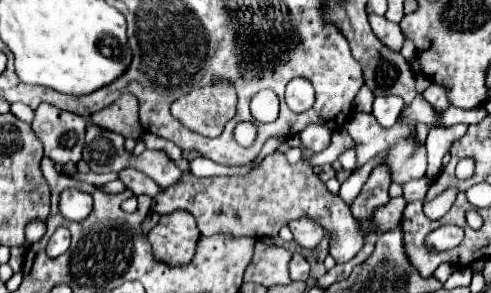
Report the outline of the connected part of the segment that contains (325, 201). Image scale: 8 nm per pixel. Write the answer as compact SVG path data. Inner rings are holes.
M273 153L273 155L265 157L263 163L255 171L251 171L247 177L203 177L203 179L197 179L195 175L183 175L181 183L167 187L165 193L153 197L153 211L155 213L167 215L175 209L189 211L195 217L201 235L231 235L231 237L253 237L253 239L255 237L257 239L277 237L277 233L283 225L289 225L289 221L293 221L293 219L307 217L307 219L319 223L329 233L329 253L337 263L347 263L349 259L353 259L359 253L359 249L363 247L365 235L367 235L365 231L361 231L363 227L353 217L353 213L345 205L345 201L341 197L329 193L325 183L313 173L313 169L305 161L299 161L297 165L289 165L285 155L281 155L281 153Z

